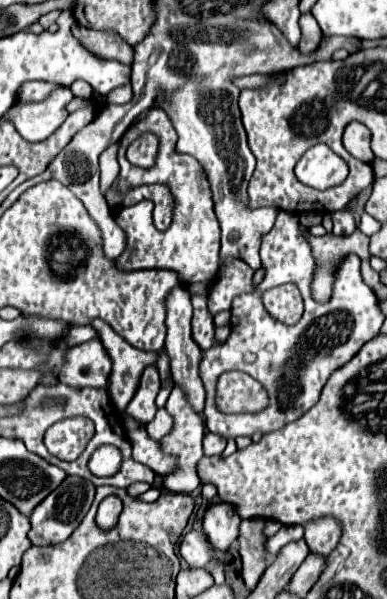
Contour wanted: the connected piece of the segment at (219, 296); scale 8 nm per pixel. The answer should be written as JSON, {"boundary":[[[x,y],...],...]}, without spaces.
{"boundary":[[[241,260],[229,262],[229,266],[225,266],[221,278],[217,280],[217,286],[209,296],[209,312],[217,314],[219,310],[227,310],[231,308],[235,296],[255,292],[253,274],[255,270],[251,270],[245,262]]]}

